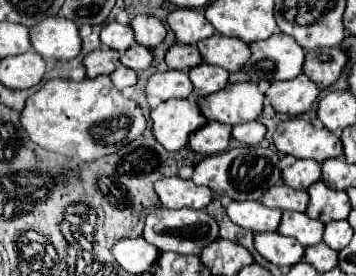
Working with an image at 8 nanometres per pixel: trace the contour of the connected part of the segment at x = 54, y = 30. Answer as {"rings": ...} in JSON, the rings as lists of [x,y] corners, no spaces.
{"rings":[[[51,17],[31,27],[31,45],[41,57],[69,61],[79,55],[81,37],[71,19]]]}

